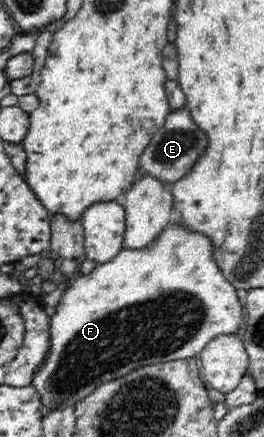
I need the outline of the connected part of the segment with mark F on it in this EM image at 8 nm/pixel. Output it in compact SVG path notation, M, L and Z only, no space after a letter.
M177 224L165 227L150 248L123 248L111 261L97 264L89 275L75 278L69 284L50 317L49 353L35 369L30 384L41 396L43 418L61 406L75 407L102 383L134 369L193 357L216 337L236 334L244 323L235 287L225 280L213 260L211 240Z

